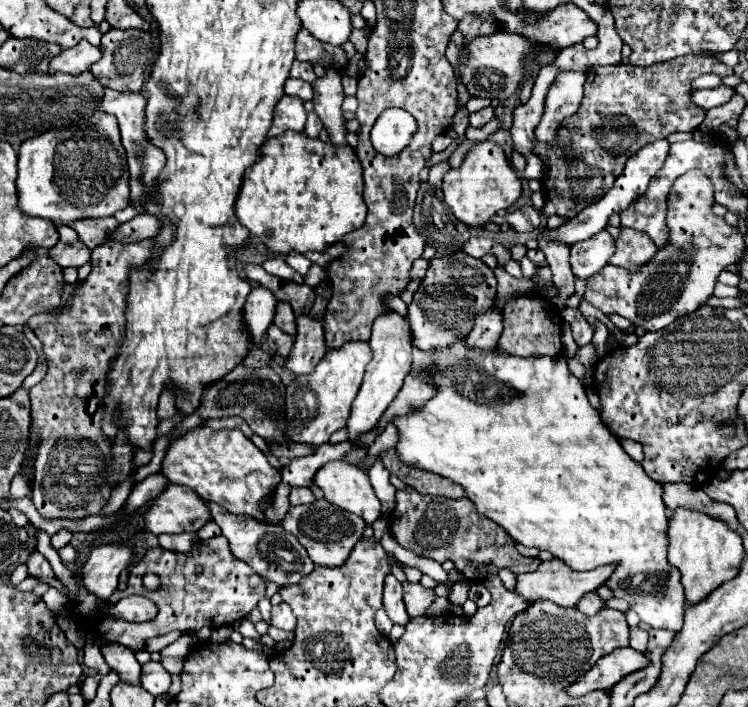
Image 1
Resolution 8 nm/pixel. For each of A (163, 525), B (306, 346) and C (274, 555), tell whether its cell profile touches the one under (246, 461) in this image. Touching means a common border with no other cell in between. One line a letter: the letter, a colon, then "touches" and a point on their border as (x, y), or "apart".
A: touches (190, 489)
B: apart
C: touches (232, 512)

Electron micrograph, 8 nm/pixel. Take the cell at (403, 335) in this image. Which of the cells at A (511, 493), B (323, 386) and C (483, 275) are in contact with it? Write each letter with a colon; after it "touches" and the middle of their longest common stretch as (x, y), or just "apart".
A: touches (412, 359)
B: touches (361, 382)
C: touches (410, 331)

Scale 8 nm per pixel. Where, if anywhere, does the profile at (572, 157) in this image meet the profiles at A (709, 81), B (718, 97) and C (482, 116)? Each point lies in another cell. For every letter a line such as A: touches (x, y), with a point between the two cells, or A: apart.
A: touches (703, 74)
B: touches (695, 103)
C: apart

